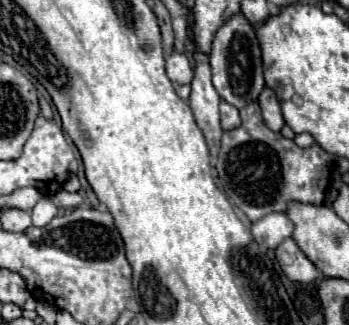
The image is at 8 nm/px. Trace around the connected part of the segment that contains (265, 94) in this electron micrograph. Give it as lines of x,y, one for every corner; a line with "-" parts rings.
264,88
258,102
260,102
262,116
264,116
264,122
268,124
268,128
272,128
272,132
280,132
284,126
284,118
282,118
282,110
276,100
276,94
270,88

